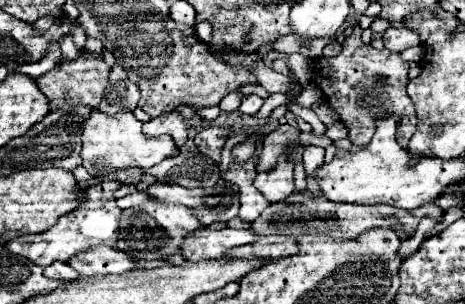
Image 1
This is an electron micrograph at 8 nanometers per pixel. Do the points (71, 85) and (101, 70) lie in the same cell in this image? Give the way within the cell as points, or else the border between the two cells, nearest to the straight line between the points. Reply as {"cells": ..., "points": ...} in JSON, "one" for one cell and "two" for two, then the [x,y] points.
{"cells":"one","points":[[93,84]]}

